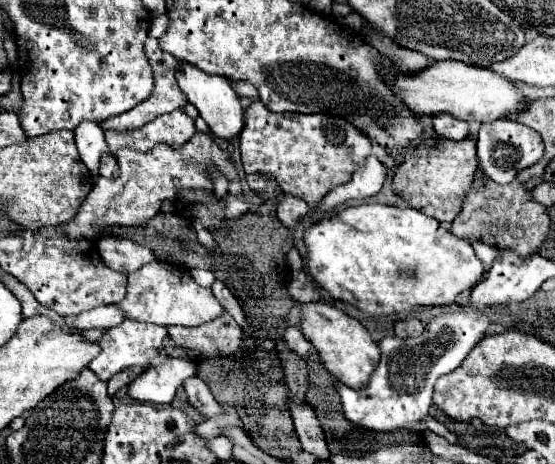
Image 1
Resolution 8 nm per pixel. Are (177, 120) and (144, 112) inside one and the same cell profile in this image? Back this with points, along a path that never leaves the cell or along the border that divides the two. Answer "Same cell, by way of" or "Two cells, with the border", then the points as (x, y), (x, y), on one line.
Two cells, with the border (109, 129), (118, 130), (118, 132), (140, 129), (149, 121), (153, 121), (155, 117), (159, 117), (159, 115), (183, 108)

